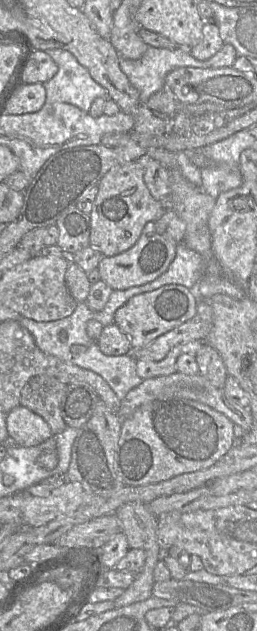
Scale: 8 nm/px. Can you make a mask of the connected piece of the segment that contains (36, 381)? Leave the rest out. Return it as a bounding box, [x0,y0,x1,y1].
[20,375,67,435]

